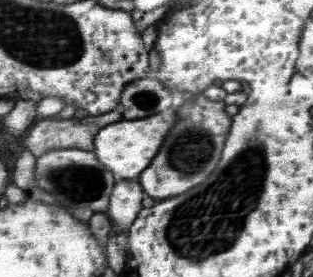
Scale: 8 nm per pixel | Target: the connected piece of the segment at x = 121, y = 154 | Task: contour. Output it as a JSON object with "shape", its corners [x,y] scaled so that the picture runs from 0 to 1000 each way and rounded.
{"shape":[[[553,379],[540,394],[527,394],[521,408],[473,419],[463,430],[425,430],[425,437],[387,437],[387,444],[361,444],[351,455],[326,458],[310,495],[300,502],[300,556],[313,563],[313,578],[348,617],[361,625],[371,646],[425,646],[476,603],[482,578],[502,560],[514,520],[540,469],[565,437],[565,390],[572,379]]]}

